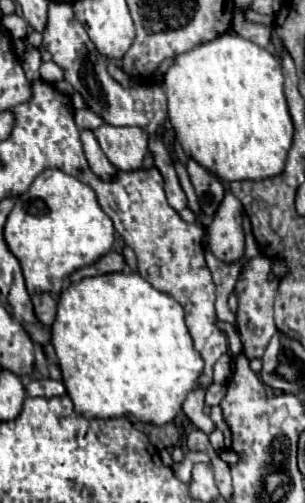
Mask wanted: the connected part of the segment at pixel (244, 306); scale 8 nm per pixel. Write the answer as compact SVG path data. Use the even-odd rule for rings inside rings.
M256 256L252 260L248 260L238 276L238 282L236 282L236 296L238 296L238 332L240 332L240 338L242 338L242 344L244 344L244 354L252 360L252 358L260 358L270 342L270 338L278 332L276 326L274 326L274 314L272 314L272 304L274 304L274 296L276 296L276 290L278 290L278 284L280 280L274 278L270 280L270 258L266 256Z

